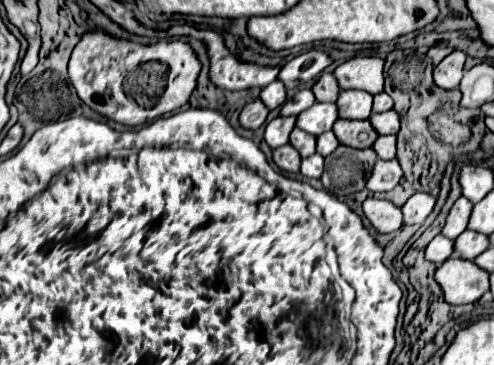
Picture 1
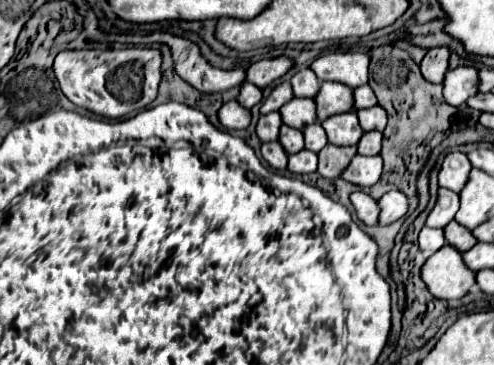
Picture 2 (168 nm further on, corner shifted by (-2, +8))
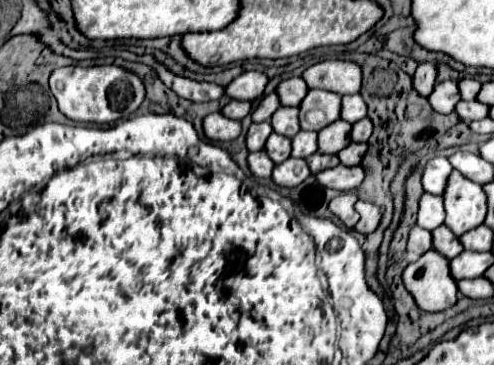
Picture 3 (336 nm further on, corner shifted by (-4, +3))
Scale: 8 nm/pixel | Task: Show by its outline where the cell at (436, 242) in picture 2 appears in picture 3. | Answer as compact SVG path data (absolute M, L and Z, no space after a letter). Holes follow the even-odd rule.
M412 227L408 233L408 247L406 253L410 257L420 257L424 251L428 251L432 247L432 235L430 231L422 229L422 227Z

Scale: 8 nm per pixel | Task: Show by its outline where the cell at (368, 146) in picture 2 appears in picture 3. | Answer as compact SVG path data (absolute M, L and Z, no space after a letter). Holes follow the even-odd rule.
M350 143L346 149L342 149L342 151L338 153L338 159L340 159L340 163L344 163L346 167L360 165L366 149L368 149L366 143Z

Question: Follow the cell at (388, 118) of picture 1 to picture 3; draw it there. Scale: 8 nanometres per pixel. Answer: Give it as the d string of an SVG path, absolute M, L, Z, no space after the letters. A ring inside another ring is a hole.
M362 119L362 121L356 121L352 125L352 131L350 131L350 139L352 141L368 141L368 137L372 135L372 123L370 119Z

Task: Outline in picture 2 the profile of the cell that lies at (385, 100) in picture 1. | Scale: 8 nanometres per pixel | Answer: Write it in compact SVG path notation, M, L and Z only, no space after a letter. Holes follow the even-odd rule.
M364 84L364 86L360 86L360 88L354 90L354 104L356 104L356 110L370 108L370 106L376 106L378 104L378 98L372 92L372 88L368 84Z

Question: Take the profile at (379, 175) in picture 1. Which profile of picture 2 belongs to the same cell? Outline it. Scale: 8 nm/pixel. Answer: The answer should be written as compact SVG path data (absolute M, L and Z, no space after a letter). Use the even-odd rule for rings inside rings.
M354 156L354 160L350 162L350 166L344 170L342 178L358 184L358 186L374 186L384 170L384 162L380 160L380 156Z

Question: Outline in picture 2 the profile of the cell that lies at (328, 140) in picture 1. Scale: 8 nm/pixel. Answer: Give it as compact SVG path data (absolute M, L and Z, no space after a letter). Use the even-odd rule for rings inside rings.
M318 122L304 128L304 136L306 136L306 150L312 150L312 152L320 152L328 142L326 132Z

